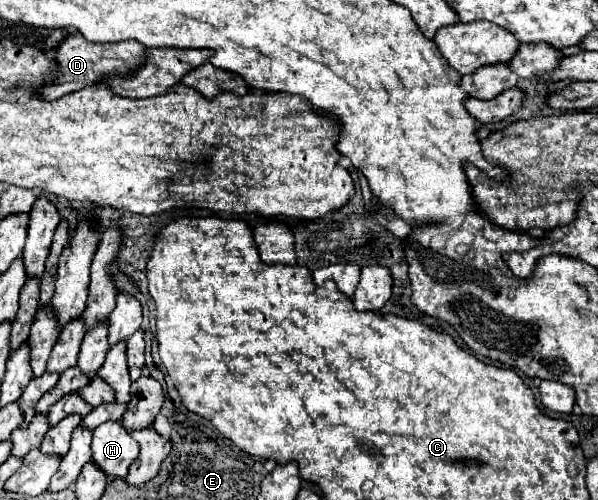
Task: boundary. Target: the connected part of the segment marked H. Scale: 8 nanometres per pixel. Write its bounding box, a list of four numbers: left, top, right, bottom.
[92,422,140,478]

